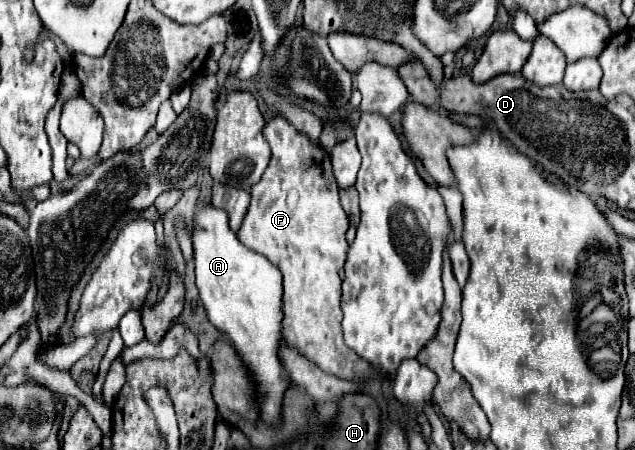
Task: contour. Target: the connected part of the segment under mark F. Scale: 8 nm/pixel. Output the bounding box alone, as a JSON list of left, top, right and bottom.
[237,116,379,382]

